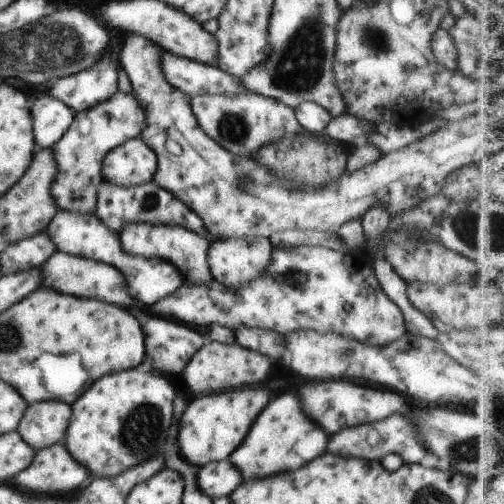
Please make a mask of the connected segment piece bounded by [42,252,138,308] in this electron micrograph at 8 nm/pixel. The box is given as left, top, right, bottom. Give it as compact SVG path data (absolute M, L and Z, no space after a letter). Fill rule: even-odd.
M56 252L44 262L42 274L44 274L44 286L52 286L60 292L74 294L74 296L86 296L86 298L98 298L98 300L112 302L112 304L118 304L118 306L130 306L130 308L138 306L138 302L128 292L128 286L126 286L122 272L116 270L114 266L94 262L94 260L88 260L88 258L70 256L65 252Z

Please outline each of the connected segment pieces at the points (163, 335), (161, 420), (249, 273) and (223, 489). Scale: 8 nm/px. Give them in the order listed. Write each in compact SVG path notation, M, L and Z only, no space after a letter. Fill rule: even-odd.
M143 310L142 315L140 324L146 338L146 356L154 358L154 368L168 374L182 375L184 366L206 340L182 322L154 316L149 310Z
M138 370L102 376L71 404L72 416L64 438L66 450L78 464L88 469L92 478L114 478L125 470L140 466L165 451L166 442L170 439L170 431L174 426L172 404L179 393L180 391L164 378L154 374L142 374Z
M266 237L218 239L208 248L208 266L214 280L240 288L266 272L274 249Z
M229 459L207 462L197 471L196 484L208 498L229 497L242 484L242 476Z

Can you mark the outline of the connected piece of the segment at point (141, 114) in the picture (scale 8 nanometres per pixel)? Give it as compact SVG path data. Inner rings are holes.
M120 91L110 96L110 100L99 102L98 106L74 115L70 128L51 148L58 172L56 180L52 182L50 194L59 211L95 213L98 186L103 181L102 160L113 148L124 144L127 140L140 137L144 120L146 110L142 108L142 104L132 96L132 93L124 94Z

